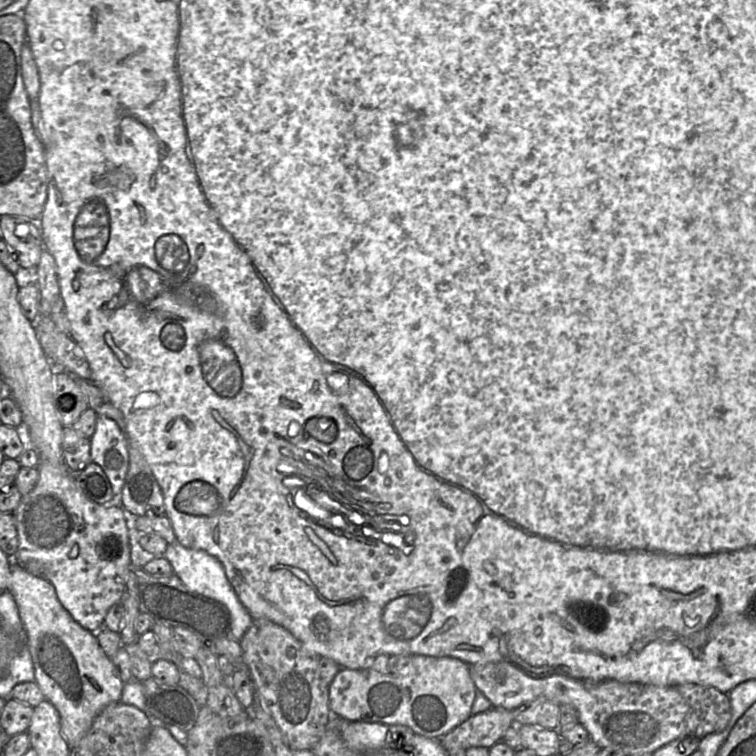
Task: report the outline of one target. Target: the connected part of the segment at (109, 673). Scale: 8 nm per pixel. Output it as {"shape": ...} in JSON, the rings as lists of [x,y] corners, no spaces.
{"shape":[[[11,562],[9,586],[6,591],[13,595],[17,604],[26,633],[26,646],[33,661],[35,682],[45,698],[58,710],[62,735],[72,749],[87,734],[100,711],[108,704],[121,700],[125,683],[117,675],[111,659],[100,647],[95,634],[78,624],[64,609],[49,581]]]}

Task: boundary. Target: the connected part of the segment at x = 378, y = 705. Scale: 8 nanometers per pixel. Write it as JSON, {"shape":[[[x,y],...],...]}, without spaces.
{"shape":[[[390,655],[380,663],[371,662],[360,669],[341,668],[328,689],[331,717],[406,726],[430,739],[440,739],[472,715],[476,691],[469,664],[452,657],[426,655]]]}

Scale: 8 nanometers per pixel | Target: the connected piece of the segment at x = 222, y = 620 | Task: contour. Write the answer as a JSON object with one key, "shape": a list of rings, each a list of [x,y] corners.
{"shape":[[[132,564],[128,568],[126,591],[137,600],[139,611],[148,614],[153,622],[183,627],[200,640],[202,647],[217,656],[226,656],[236,663],[236,668],[245,668],[242,649],[232,634],[230,614],[224,604],[189,590],[174,573],[153,575]]]}

